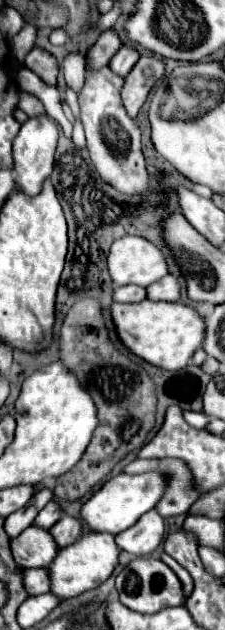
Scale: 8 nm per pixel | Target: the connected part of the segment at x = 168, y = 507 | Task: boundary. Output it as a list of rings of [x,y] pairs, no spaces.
[[[135,459],[123,471],[129,475],[153,471],[153,473],[159,473],[165,477],[165,481],[167,481],[165,493],[159,499],[159,503],[155,505],[155,509],[161,517],[183,515],[183,513],[187,513],[189,505],[199,499],[199,495],[191,487],[189,469],[185,469],[183,461],[177,461],[177,459]]]

